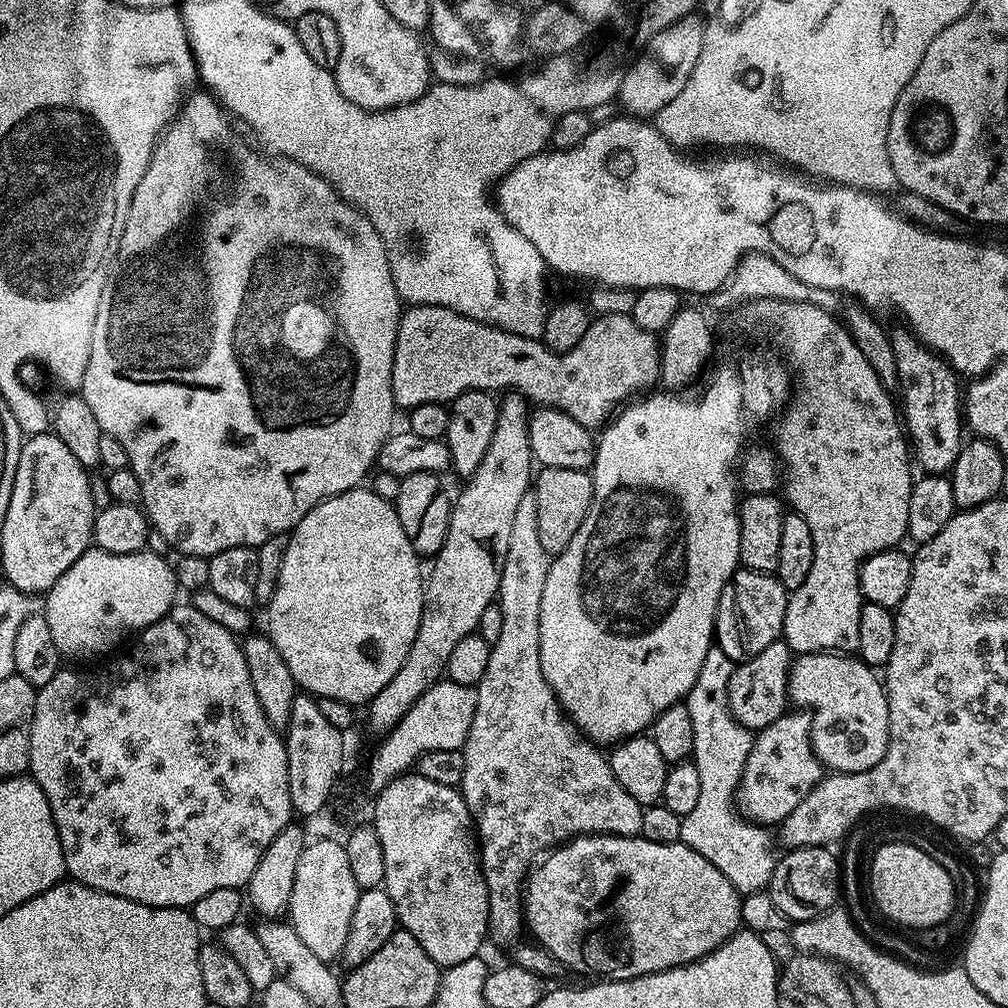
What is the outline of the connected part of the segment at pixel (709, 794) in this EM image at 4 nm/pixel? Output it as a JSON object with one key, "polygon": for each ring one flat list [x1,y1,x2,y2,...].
{"polygon":[[713,646,698,670,698,682,689,690,686,703,694,725,694,746,691,761,698,770,702,790,698,803,690,814,682,818,680,843,690,846,710,866,718,866,737,892,763,892,767,889,776,869,778,852,772,849,772,836,767,827,761,826,738,811,738,789,746,762,754,743,753,729,742,726,728,705,728,687,734,663,720,646]]}

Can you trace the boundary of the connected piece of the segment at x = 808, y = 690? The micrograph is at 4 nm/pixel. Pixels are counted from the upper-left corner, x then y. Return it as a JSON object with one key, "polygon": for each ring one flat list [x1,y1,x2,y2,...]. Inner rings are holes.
{"polygon":[[827,652,797,655,788,675,788,698,797,709,814,713,812,742,825,769,847,774,882,762,890,738,888,697,881,677,862,659]]}

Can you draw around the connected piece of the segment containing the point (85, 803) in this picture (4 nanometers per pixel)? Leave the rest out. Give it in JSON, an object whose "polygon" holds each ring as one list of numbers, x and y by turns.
{"polygon":[[180,602,167,616,143,629,132,642,128,652,113,655,113,660,97,672,61,670,46,682,46,686,39,688,30,726,28,767,32,779,42,786,50,802,56,829,60,832,64,871,75,883,137,900,146,906,188,910,198,898,210,894,210,890,243,889,254,874,266,846,278,838,283,828,293,823,286,750,281,733,266,722,266,714,262,714,262,706,258,706,258,694,254,694,254,685,250,683,250,670,246,670,241,641,226,630,226,626,210,622,210,618,193,608,191,603]]}

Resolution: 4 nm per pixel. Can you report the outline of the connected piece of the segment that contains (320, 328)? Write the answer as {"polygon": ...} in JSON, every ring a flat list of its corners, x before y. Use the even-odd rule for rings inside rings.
{"polygon":[[203,91,194,93,192,97,189,95,168,127,160,133,146,174,142,174,142,182,138,182,138,190,134,190,130,210,124,213,126,226,120,239,120,248,116,251,116,259,111,265,108,282,102,290,102,302,98,302,98,318,94,318,94,334,90,342,90,354,82,385,82,395,86,406,90,406,90,410,94,410,94,418,98,418,101,433,110,438,118,438,118,442,122,442,122,450,126,450,128,467,138,478,142,511,147,516,149,525,158,534,162,534,170,548,180,556,207,556,210,558,222,550,231,548,257,549,270,538,291,533,296,524,302,522,302,518,306,518,306,514,310,514,310,510,314,506,318,506,324,500,334,498,338,494,349,492,352,488,361,487,365,483,366,477,373,471,374,465,380,459,382,446,394,432,392,415,398,408,398,401,392,393,392,367,396,353,396,339,402,319,402,313,400,313,402,301,400,293,396,291,396,279,392,276,393,261,391,259,388,261,389,245,384,237,378,234,376,227,355,206,344,200,329,180,322,178,317,172,312,172,297,160,289,160,287,156,279,154,263,156,262,153,255,152,236,133,235,126,228,121,229,113,226,111,225,105,211,91]]}

